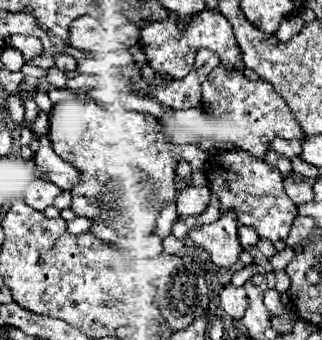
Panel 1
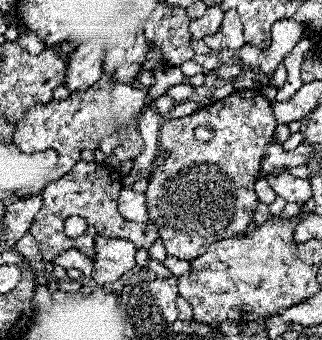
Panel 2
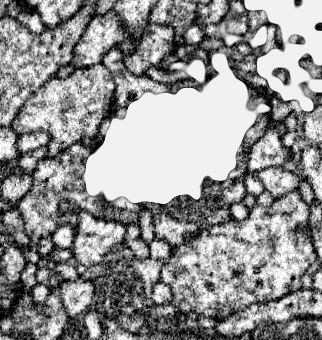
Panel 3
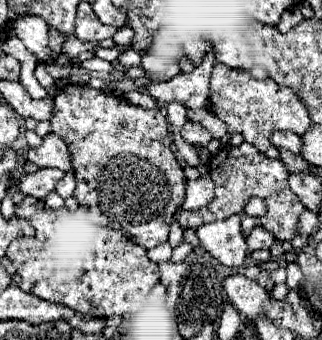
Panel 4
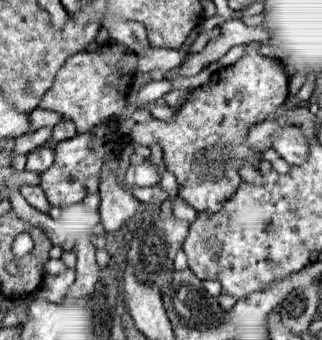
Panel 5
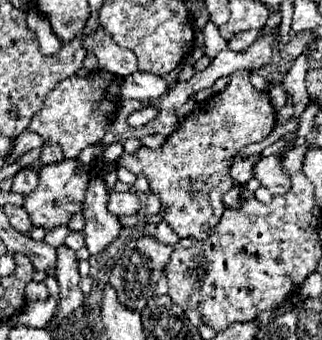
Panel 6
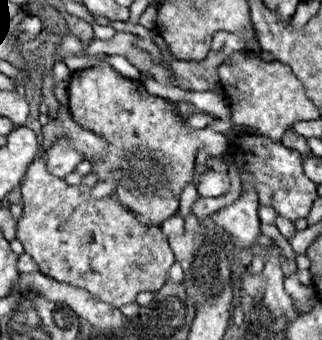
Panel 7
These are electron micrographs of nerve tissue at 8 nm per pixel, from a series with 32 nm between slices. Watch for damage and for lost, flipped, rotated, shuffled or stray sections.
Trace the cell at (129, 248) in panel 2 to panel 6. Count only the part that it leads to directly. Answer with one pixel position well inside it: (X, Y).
(101, 228)

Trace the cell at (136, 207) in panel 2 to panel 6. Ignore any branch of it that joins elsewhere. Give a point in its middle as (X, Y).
(119, 204)

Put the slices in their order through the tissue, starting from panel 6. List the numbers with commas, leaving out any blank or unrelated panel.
6, 5, 7, 1, 3, 4, 2

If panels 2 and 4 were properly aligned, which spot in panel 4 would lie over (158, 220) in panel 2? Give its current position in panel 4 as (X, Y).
(173, 207)

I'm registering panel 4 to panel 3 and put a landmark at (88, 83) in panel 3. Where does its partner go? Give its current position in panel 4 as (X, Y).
(233, 83)

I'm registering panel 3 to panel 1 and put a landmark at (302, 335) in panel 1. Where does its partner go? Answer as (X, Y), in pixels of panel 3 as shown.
(7, 329)

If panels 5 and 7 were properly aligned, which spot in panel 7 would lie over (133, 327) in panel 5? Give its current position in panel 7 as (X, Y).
(225, 337)

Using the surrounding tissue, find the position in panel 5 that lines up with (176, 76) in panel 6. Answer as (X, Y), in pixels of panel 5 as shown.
(187, 48)

